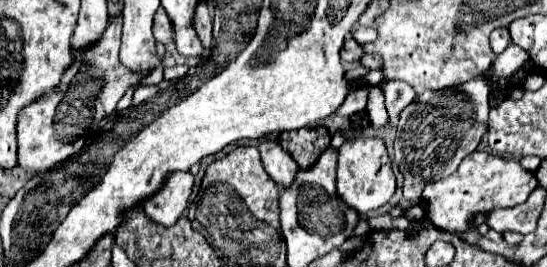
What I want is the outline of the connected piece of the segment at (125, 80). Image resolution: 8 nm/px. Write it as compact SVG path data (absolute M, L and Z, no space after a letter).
M113 16L109 18L103 38L99 38L91 50L73 50L73 62L63 72L61 84L19 112L19 164L25 170L43 172L79 152L87 140L85 134L91 134L103 118L113 114L117 102L129 88L137 90L141 80L149 76L149 70L147 74L131 74L129 70L123 70L123 64L119 62L119 34L121 16Z

